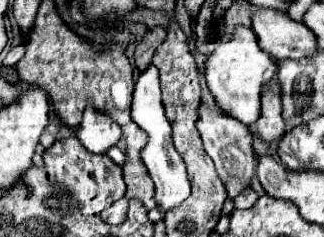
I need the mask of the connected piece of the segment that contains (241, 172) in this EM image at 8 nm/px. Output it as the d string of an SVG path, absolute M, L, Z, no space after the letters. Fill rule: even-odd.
M201 103L198 110L198 120L196 120L196 130L202 136L204 142L204 150L206 154L214 160L216 172L222 180L222 184L226 186L226 194L228 198L236 198L244 188L248 188L250 178L254 176L254 134L250 130L250 126L234 120L232 116L226 116L219 108L211 110Z

